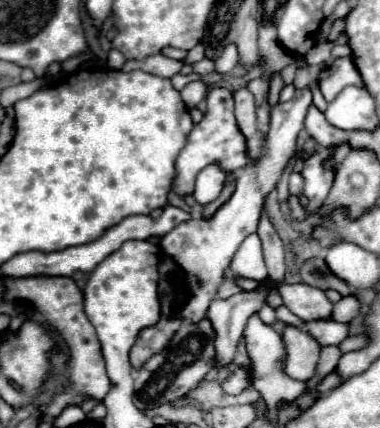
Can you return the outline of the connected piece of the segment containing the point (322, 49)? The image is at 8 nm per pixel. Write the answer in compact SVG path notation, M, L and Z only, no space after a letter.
M342 33L340 37L338 37L338 41L334 41L334 43L316 43L314 45L314 49L310 49L310 53L304 57L306 61L308 61L308 65L312 65L312 67L316 67L316 65L322 65L322 63L328 63L330 61L330 49L332 49L332 45L336 45L336 43L346 43L346 35Z

